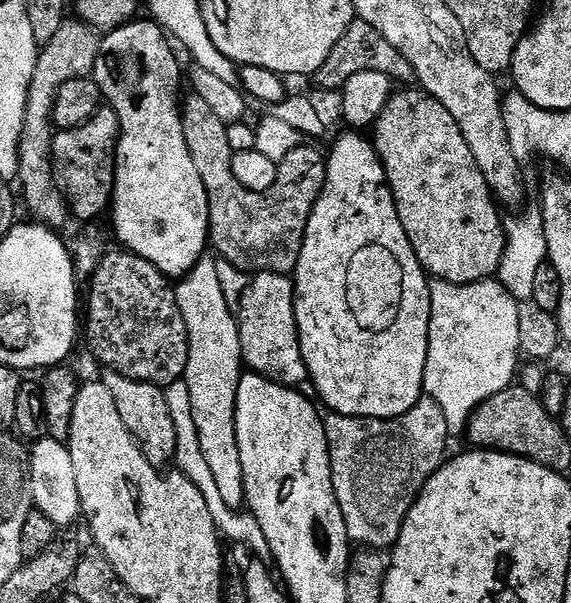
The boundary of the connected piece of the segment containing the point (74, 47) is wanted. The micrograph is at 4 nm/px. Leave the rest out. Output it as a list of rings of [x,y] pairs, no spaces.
[[[78,19],[64,21],[62,27],[49,39],[49,43],[42,46],[37,67],[33,71],[33,83],[29,83],[27,92],[27,106],[23,130],[19,140],[19,181],[18,192],[21,201],[27,204],[27,209],[32,213],[38,224],[47,226],[48,229],[62,230],[62,225],[69,221],[67,201],[63,198],[59,188],[55,186],[55,172],[51,162],[51,138],[53,136],[53,107],[59,97],[61,83],[69,83],[69,79],[78,77],[91,77],[95,71],[99,43],[101,37],[91,26]]]

